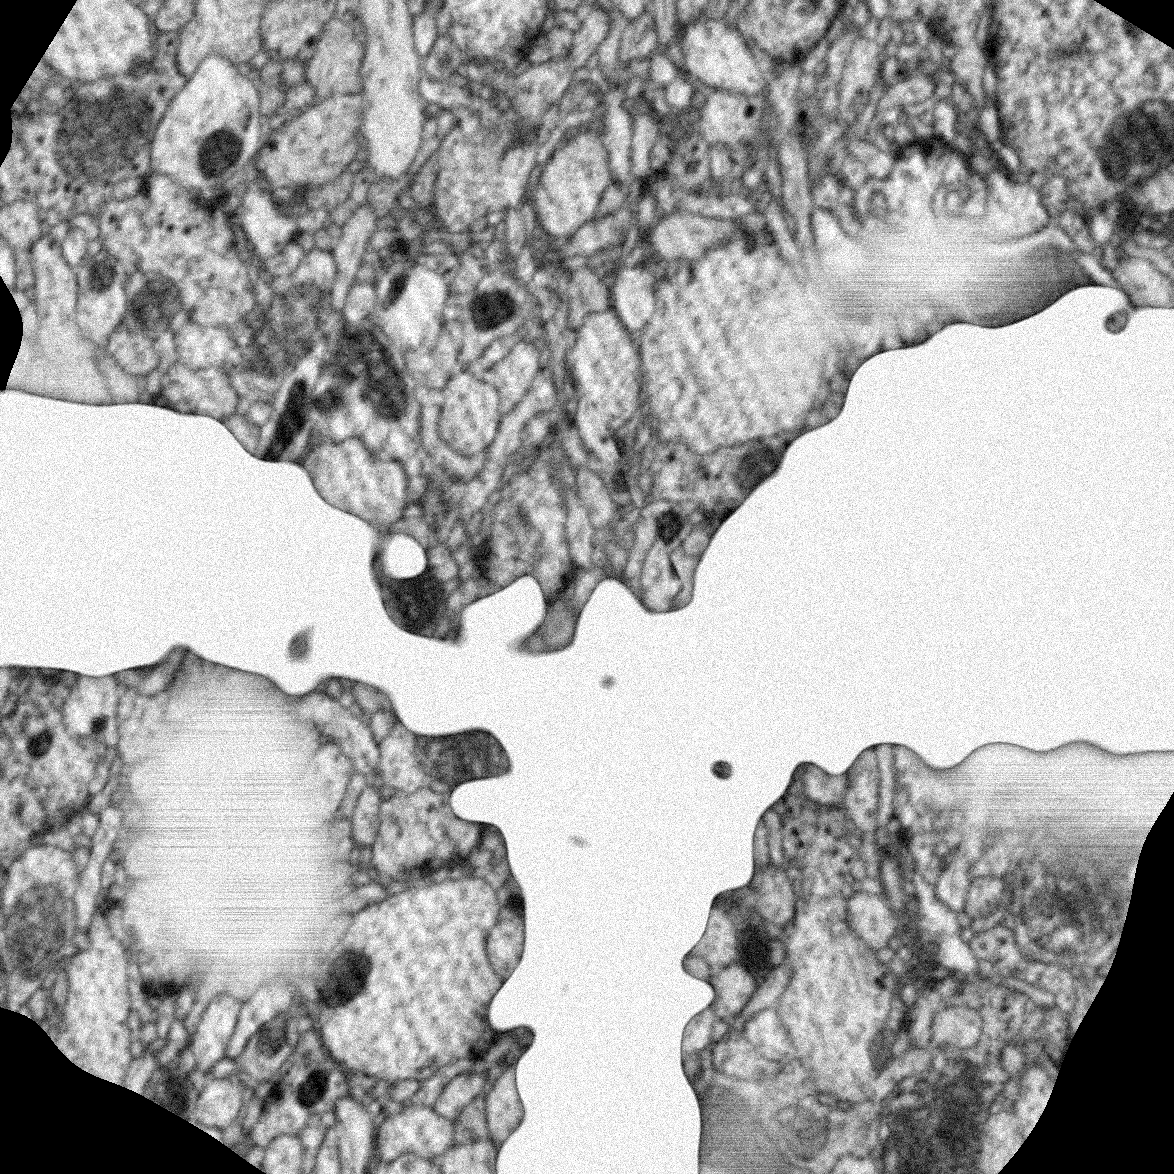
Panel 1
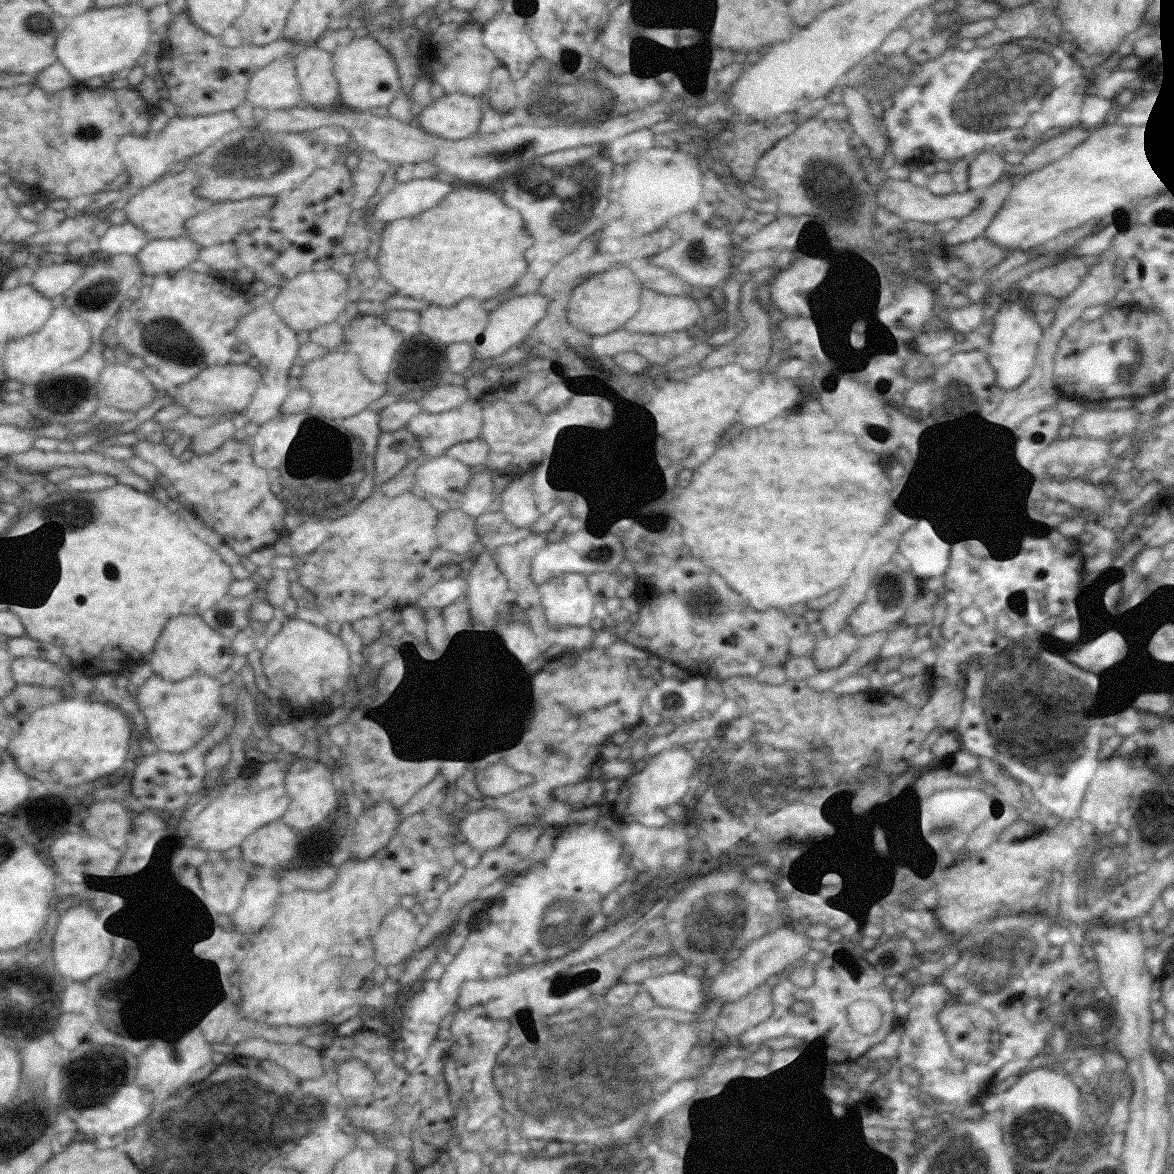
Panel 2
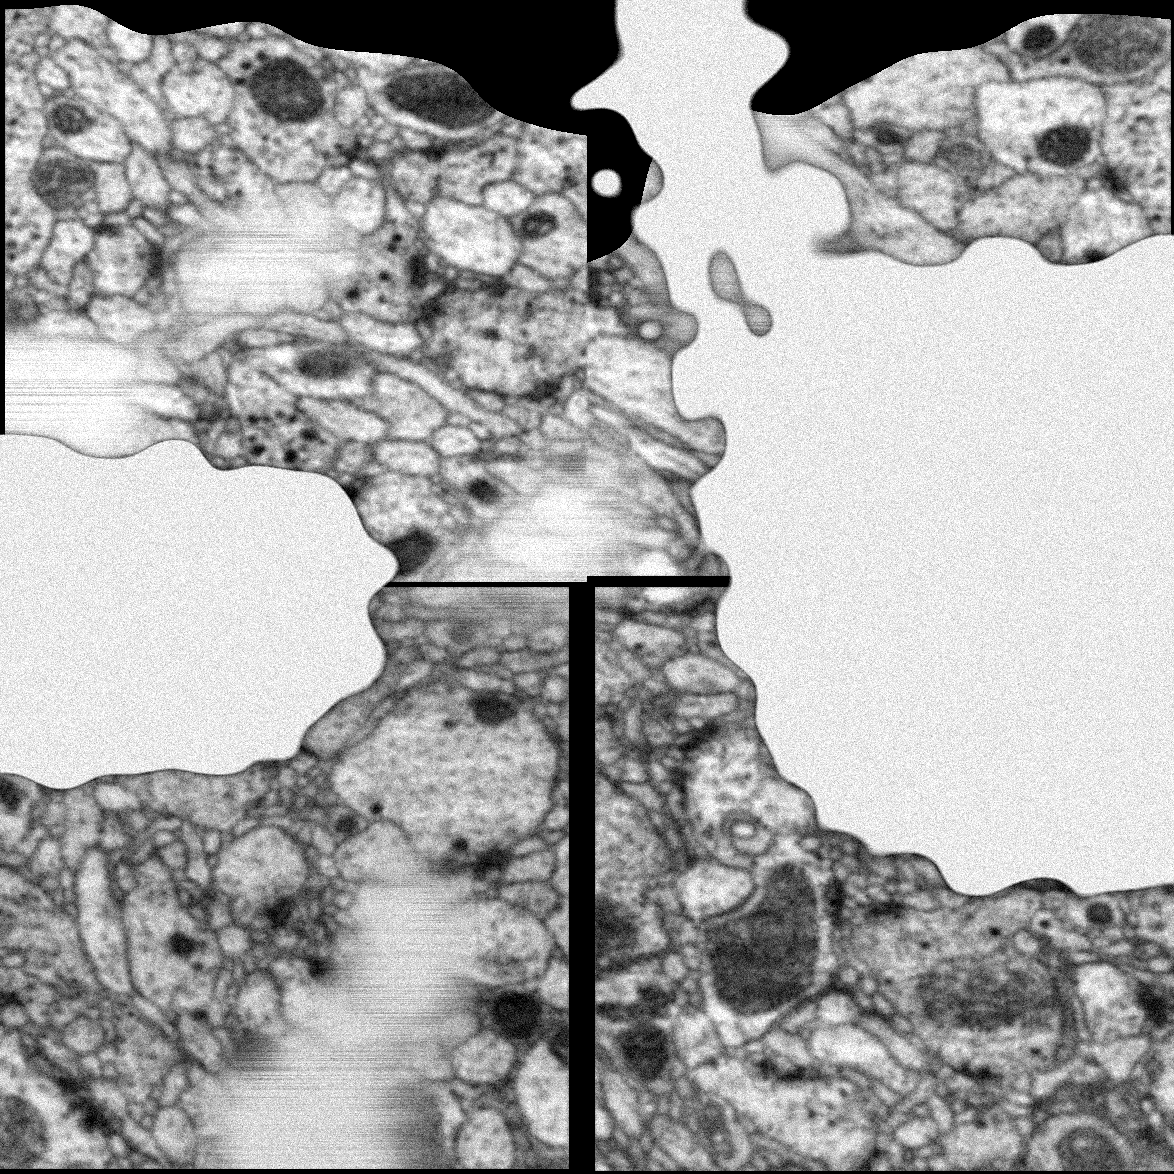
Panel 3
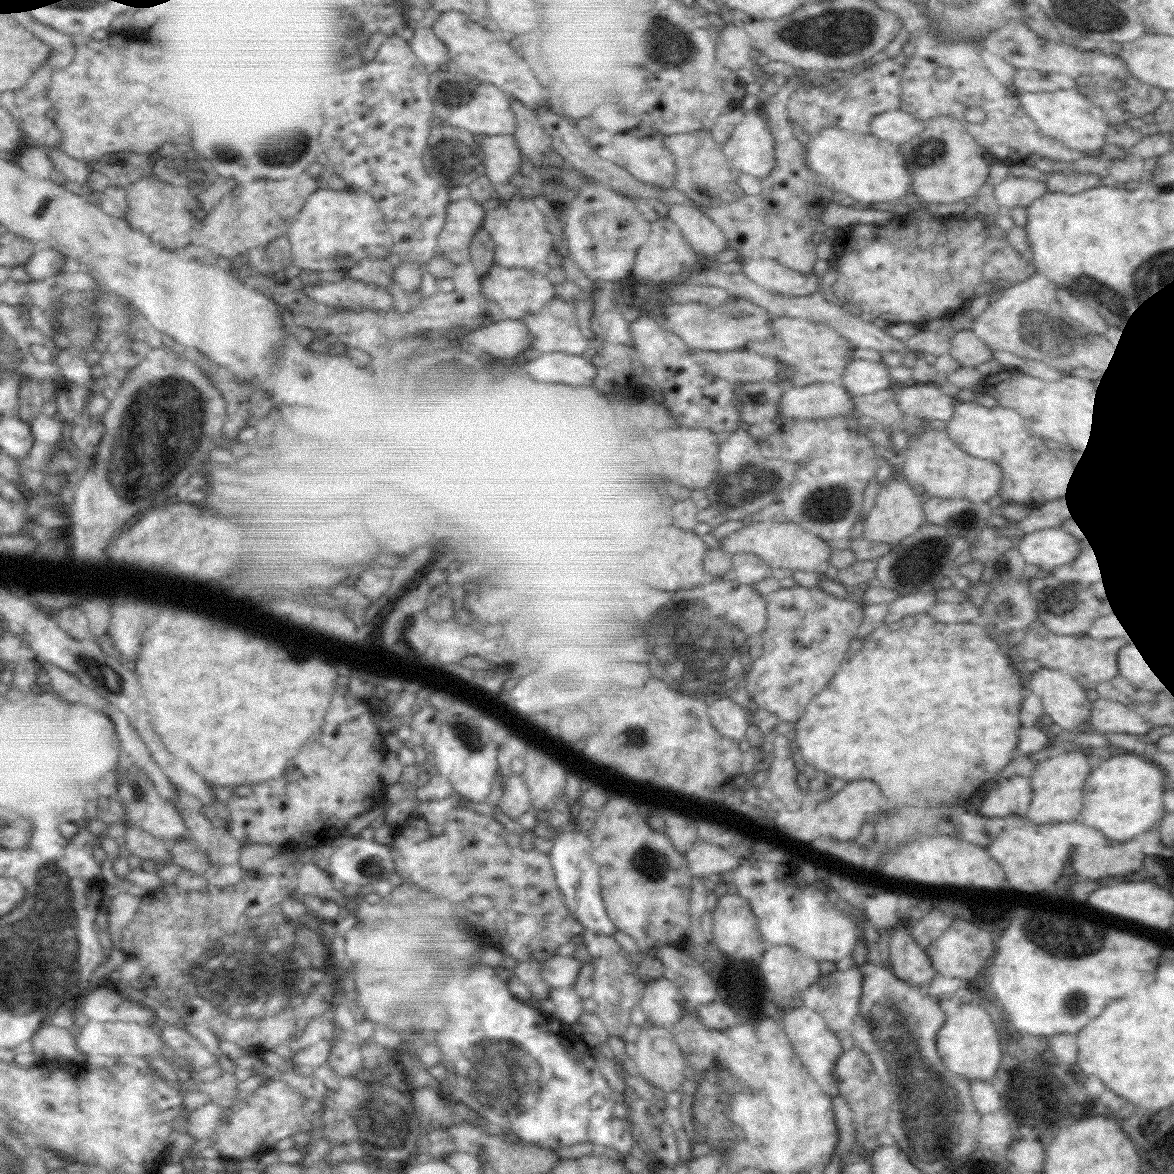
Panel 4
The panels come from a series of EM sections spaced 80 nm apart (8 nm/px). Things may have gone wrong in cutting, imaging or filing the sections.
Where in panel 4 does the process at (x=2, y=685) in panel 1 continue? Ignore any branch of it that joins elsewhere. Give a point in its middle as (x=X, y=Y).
(x=870, y=171)

